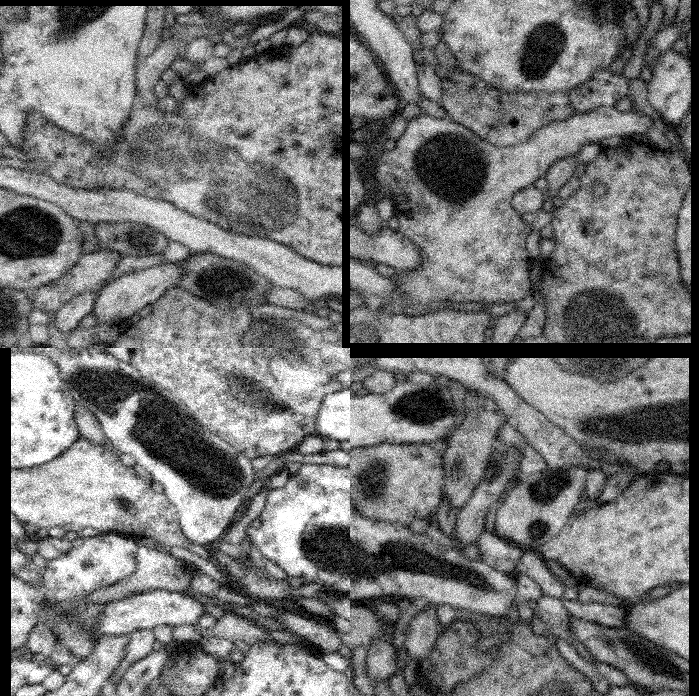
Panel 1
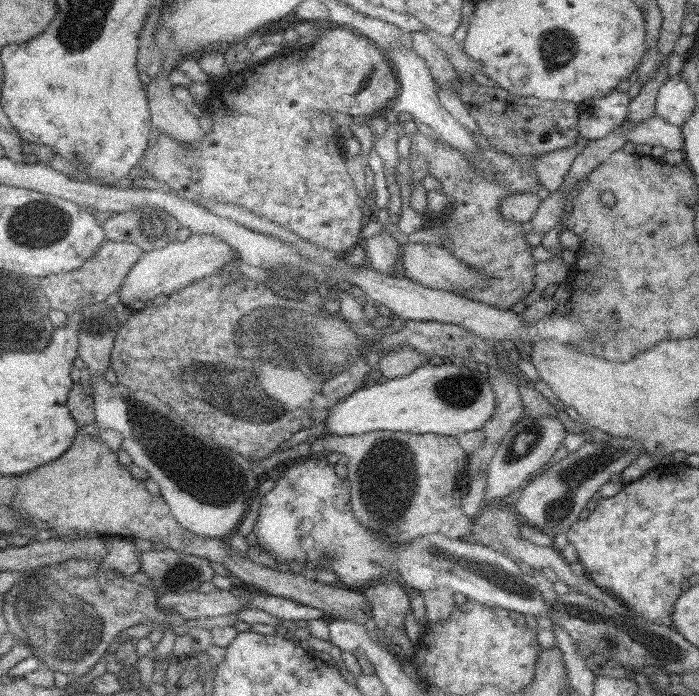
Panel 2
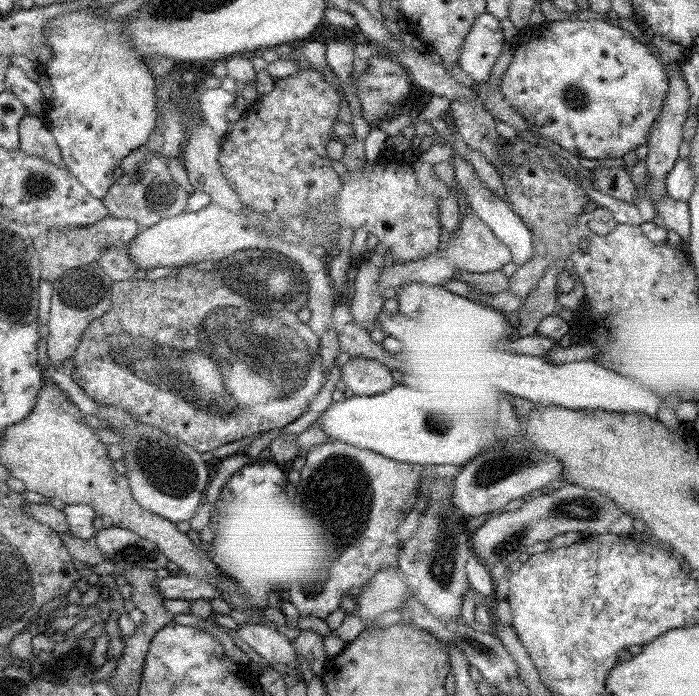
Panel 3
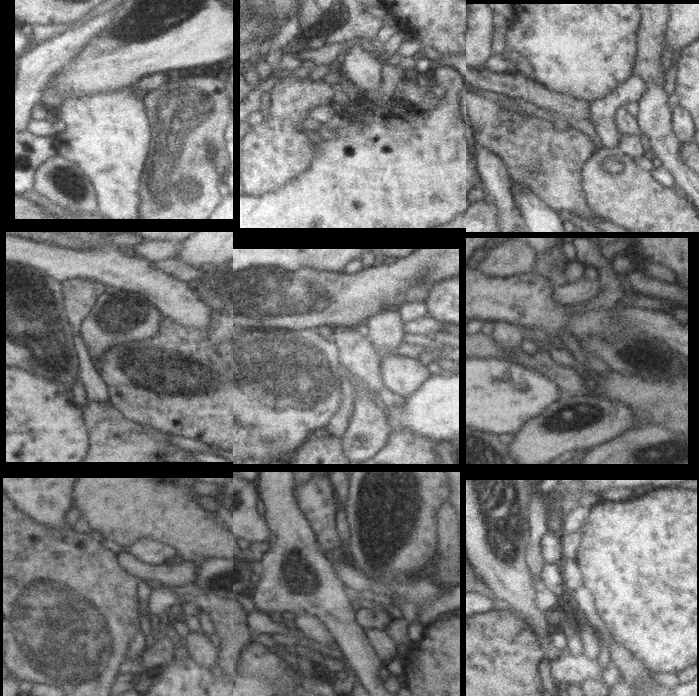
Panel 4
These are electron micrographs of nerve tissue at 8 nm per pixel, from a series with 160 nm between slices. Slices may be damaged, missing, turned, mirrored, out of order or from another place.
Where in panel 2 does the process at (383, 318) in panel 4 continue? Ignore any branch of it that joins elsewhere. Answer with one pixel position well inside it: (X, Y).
(381, 249)

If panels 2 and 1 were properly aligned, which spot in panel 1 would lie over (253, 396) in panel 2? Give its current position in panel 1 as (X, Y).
(263, 395)

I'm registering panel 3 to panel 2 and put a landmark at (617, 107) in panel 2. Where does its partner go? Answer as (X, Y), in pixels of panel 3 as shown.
(623, 168)

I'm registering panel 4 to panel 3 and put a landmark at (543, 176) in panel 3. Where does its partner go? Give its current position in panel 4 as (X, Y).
(538, 132)

